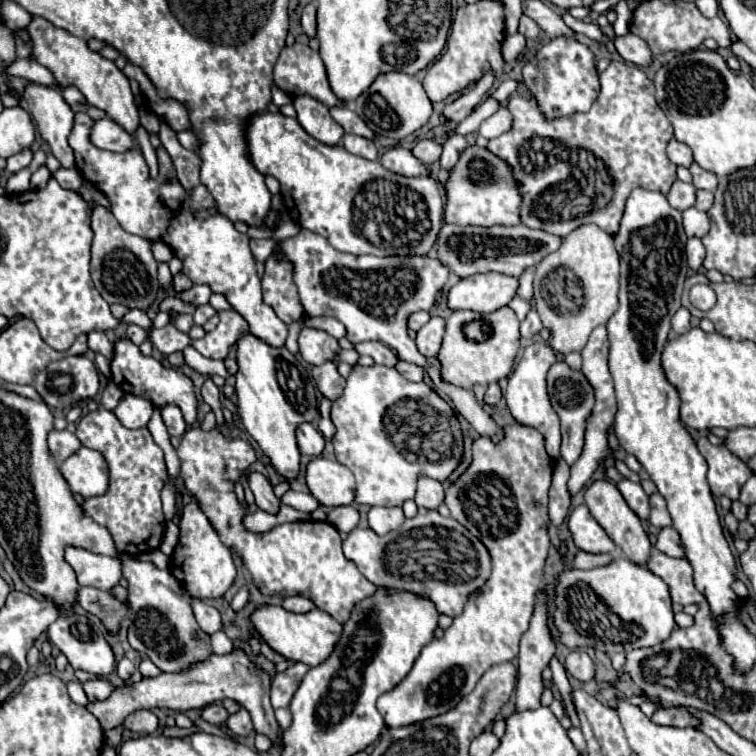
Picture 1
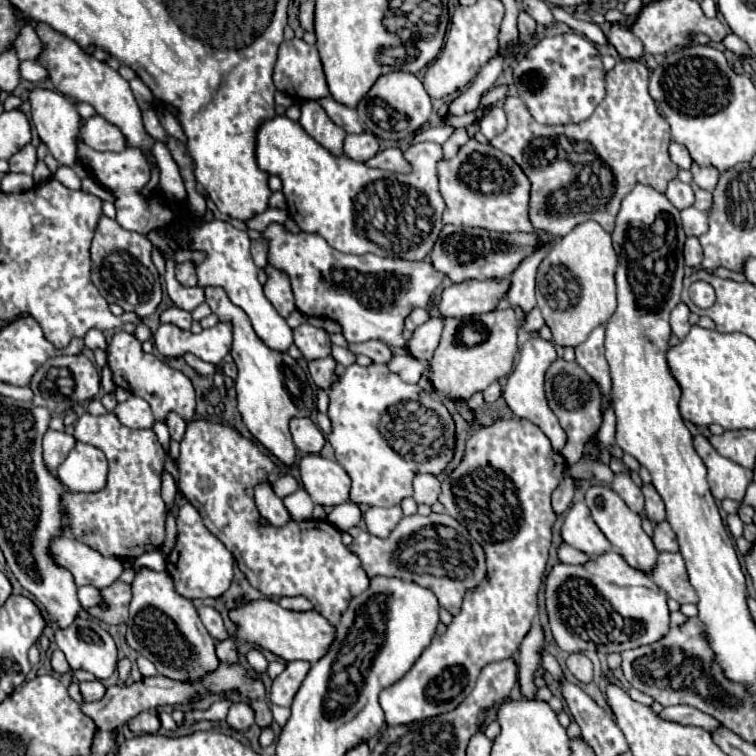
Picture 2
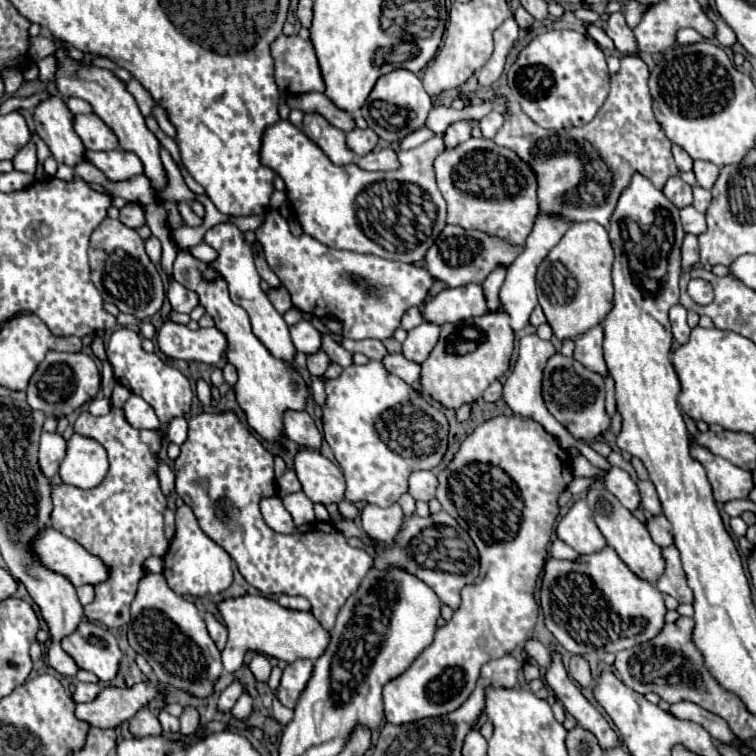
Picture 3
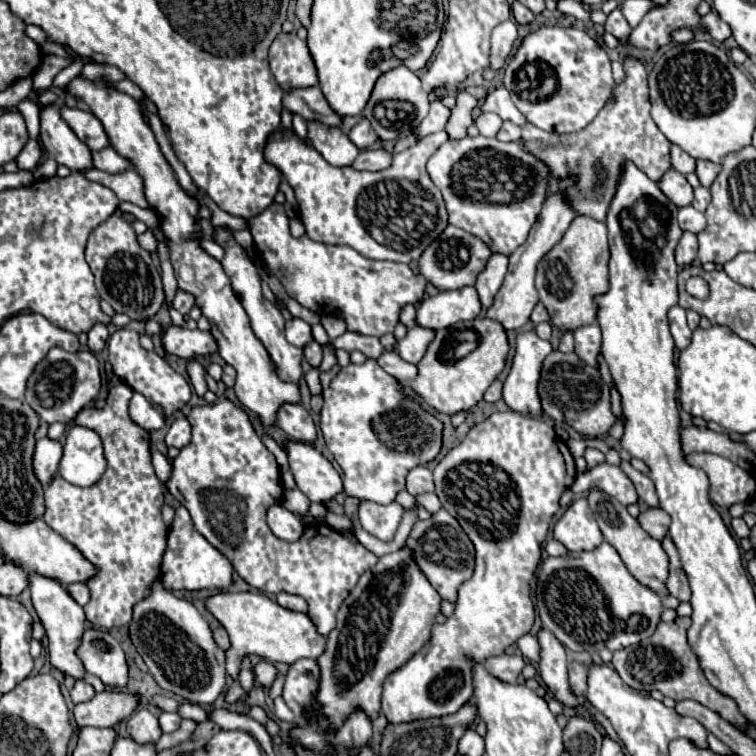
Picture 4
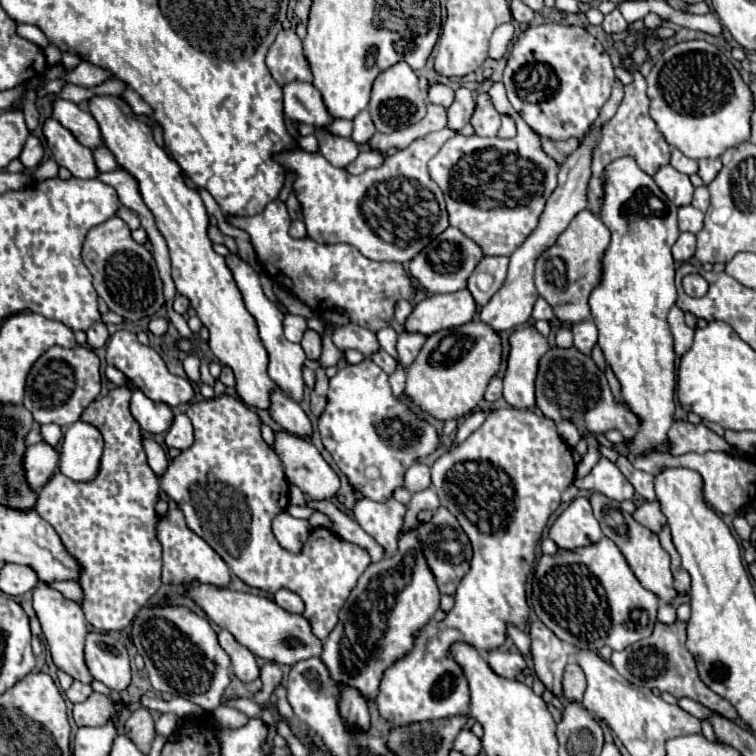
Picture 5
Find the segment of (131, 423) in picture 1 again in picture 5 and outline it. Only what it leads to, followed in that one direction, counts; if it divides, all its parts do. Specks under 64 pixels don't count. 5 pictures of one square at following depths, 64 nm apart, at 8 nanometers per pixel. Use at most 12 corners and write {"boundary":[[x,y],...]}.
{"boundary":[[140,390],[130,412],[140,428],[166,432],[174,420],[164,402],[152,402]]}

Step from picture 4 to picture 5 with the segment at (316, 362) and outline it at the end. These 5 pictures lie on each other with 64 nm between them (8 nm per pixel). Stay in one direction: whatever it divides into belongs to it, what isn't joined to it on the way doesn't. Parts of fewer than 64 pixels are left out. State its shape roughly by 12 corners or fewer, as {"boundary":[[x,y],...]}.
{"boundary":[[306,330],[302,348],[306,358],[320,358],[320,336],[314,330]]}

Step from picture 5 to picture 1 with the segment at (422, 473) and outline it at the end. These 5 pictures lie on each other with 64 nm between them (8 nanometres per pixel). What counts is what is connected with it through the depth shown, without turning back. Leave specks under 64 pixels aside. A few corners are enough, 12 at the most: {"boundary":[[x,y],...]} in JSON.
{"boundary":[[432,478],[418,480],[416,504],[438,508],[444,502],[444,486]]}

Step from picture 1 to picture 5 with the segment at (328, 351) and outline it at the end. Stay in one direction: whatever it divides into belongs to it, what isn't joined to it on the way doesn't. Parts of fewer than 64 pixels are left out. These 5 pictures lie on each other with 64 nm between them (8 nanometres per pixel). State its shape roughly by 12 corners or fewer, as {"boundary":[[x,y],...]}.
{"boundary":[[286,314],[284,334],[300,342],[308,324],[302,316]]}

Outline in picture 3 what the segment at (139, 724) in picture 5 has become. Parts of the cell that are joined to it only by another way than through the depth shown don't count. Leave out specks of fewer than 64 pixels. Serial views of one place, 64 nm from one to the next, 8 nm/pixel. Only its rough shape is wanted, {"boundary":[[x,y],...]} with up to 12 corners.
{"boundary":[[142,708],[130,720],[136,738],[158,736],[162,732],[158,718]]}

